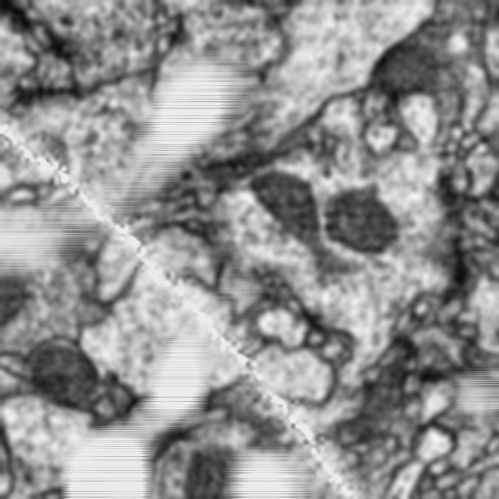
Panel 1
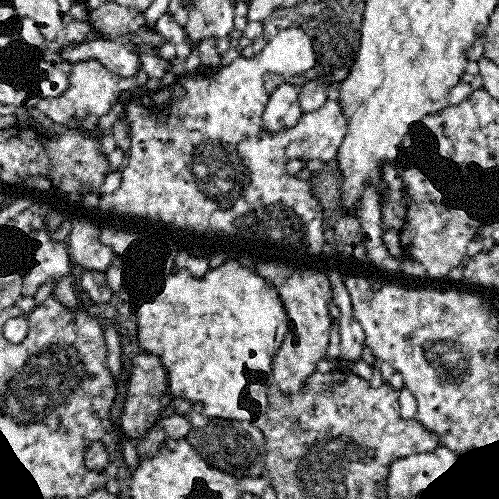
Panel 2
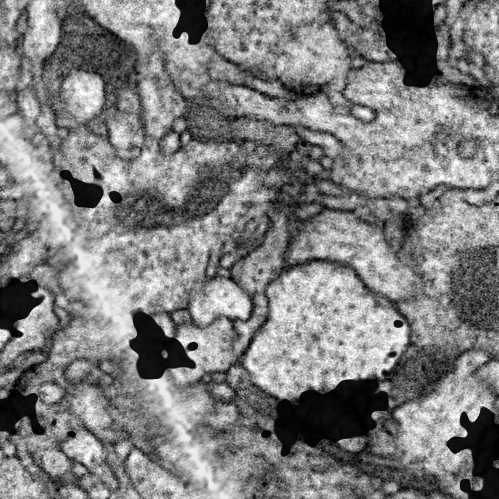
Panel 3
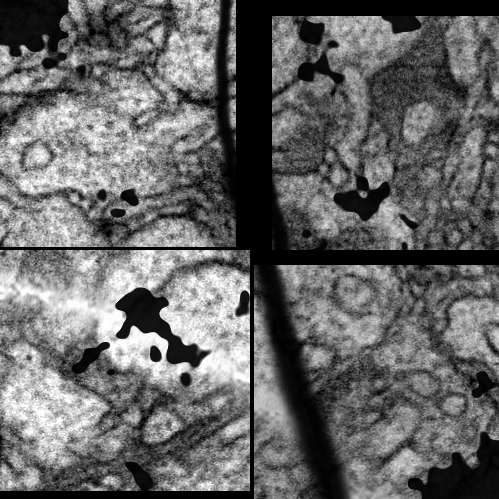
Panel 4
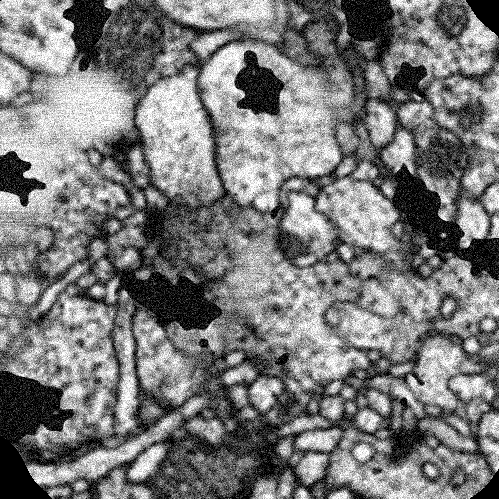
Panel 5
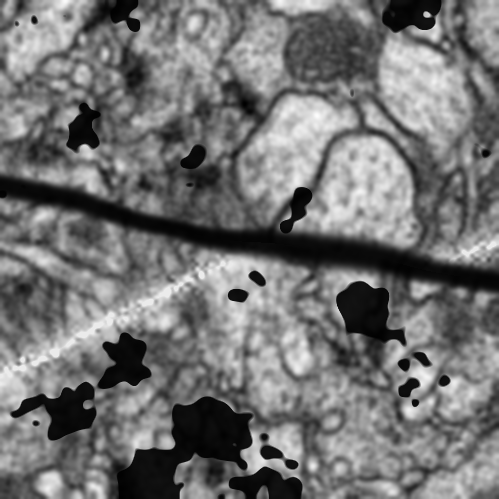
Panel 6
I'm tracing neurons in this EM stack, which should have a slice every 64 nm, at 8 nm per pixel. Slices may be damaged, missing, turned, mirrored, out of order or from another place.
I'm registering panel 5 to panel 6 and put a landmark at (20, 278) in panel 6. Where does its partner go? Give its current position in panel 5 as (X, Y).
(156, 460)

